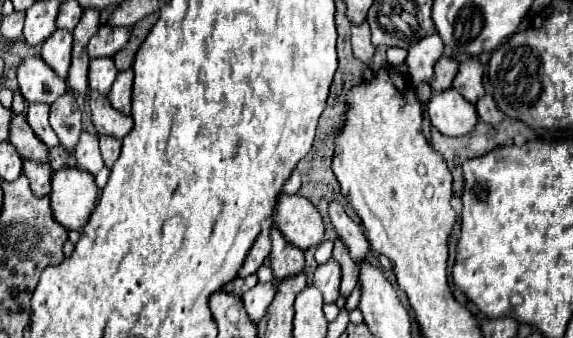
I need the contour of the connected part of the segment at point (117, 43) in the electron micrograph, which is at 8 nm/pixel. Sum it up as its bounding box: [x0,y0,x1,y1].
[88,25,130,59]

